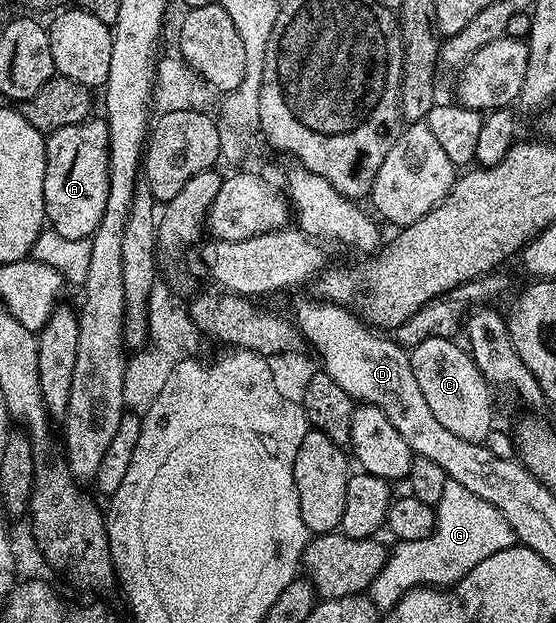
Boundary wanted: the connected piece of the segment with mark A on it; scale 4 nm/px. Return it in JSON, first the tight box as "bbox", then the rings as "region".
{"bbox":[45,120,109,239],"region":[[[95,120],[61,127],[46,138],[45,221],[65,239],[91,238],[105,215],[105,199],[109,199],[109,131],[106,120]]]}

